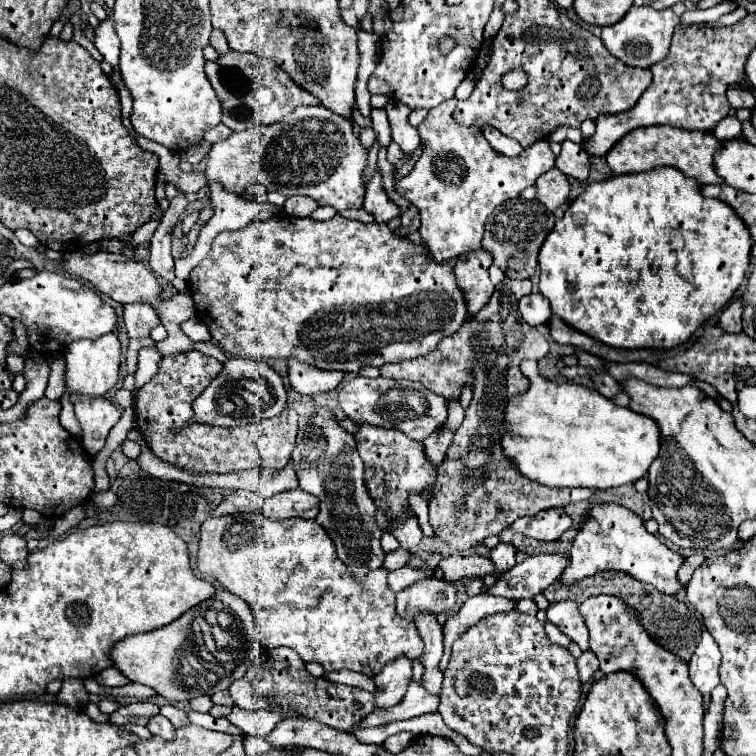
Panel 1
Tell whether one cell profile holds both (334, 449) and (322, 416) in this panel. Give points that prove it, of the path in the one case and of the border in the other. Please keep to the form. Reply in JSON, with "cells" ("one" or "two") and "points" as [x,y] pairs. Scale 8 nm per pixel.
{"cells":"one","points":[[332,432]]}

